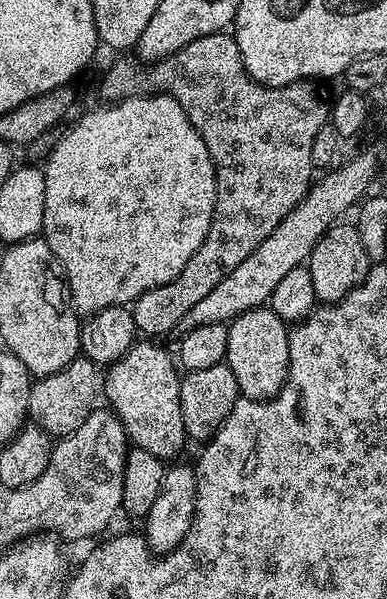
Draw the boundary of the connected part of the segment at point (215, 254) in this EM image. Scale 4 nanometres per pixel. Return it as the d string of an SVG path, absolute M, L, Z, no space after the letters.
M226 30L217 32L216 34L208 34L204 38L196 38L188 46L184 46L176 54L172 54L163 60L143 62L130 54L119 56L122 57L103 74L102 81L98 84L98 92L103 96L101 99L106 102L117 102L127 100L133 96L149 96L151 94L174 96L176 102L180 102L184 114L188 114L192 126L196 126L200 138L204 138L204 142L208 146L208 154L214 163L214 177L216 178L216 186L218 187L216 202L214 203L214 217L210 223L208 234L200 246L200 250L196 250L196 254L192 254L192 258L188 258L188 266L184 266L184 270L180 270L180 274L176 274L176 278L172 278L172 282L168 282L164 286L156 286L152 290L140 294L140 298L134 301L132 305L134 321L139 333L146 338L162 338L158 336L166 336L170 331L173 333L177 329L178 323L184 318L184 314L188 314L188 310L192 310L192 306L196 306L196 302L200 302L200 298L205 298L217 286L220 278L232 274L232 270L236 270L236 266L240 266L240 262L244 262L244 258L248 258L248 254L252 254L252 250L256 250L256 246L260 246L260 242L264 242L264 238L268 238L268 234L272 234L272 230L276 230L276 226L280 226L280 222L284 217L306 197L307 192L312 187L310 175L315 175L316 172L314 163L312 162L312 142L316 139L318 131L328 123L328 104L327 101L322 101L321 94L314 89L315 85L310 82L287 84L284 88L268 88L264 84L258 84L246 73L246 67L242 61L238 44L234 41L233 35Z

